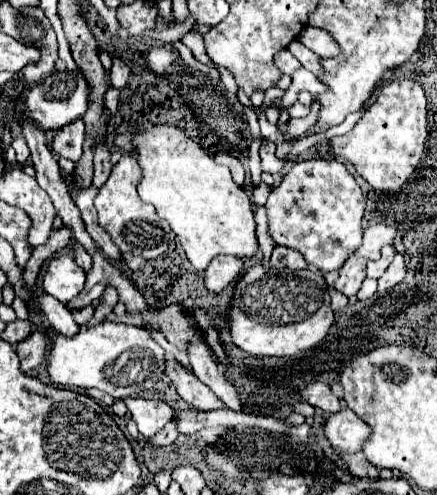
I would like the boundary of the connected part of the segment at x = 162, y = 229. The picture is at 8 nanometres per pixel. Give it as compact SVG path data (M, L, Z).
M124 154L120 162L112 168L110 178L106 184L100 188L96 196L96 210L100 218L100 226L110 234L112 242L120 248L122 254L130 252L134 256L142 258L158 258L168 250L168 236L170 236L170 226L168 222L160 220L152 204L144 204L140 196L136 194L136 186L140 182L140 166L134 156Z

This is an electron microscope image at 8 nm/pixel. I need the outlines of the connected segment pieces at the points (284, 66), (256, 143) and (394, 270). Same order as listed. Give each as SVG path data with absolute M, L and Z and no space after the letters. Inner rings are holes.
M282 50L282 52L278 52L276 54L276 58L274 58L274 62L276 62L276 66L280 68L280 72L282 74L292 74L294 70L298 70L302 64L298 62L298 58L290 52L290 50Z
M254 138L251 141L251 148L248 152L248 168L250 170L251 174L251 186L257 187L261 183L261 160L259 156L259 147L261 145L261 139L260 138Z
M398 254L394 258L394 262L390 264L390 268L384 272L382 278L378 278L378 290L388 290L388 288L394 288L398 282L404 280L406 276L406 260L402 254Z

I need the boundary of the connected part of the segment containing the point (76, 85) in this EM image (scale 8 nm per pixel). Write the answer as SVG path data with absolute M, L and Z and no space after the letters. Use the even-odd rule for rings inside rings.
M64 70L56 72L46 82L32 86L26 94L24 112L42 128L42 130L54 130L60 126L66 126L68 122L74 122L76 118L84 116L84 110L88 110L88 82L80 70Z

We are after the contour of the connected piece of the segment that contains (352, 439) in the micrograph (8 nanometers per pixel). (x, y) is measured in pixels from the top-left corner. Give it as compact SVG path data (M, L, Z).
M348 408L326 418L324 436L332 442L334 448L340 448L344 452L360 452L364 442L368 440L368 434L372 434L372 428Z

